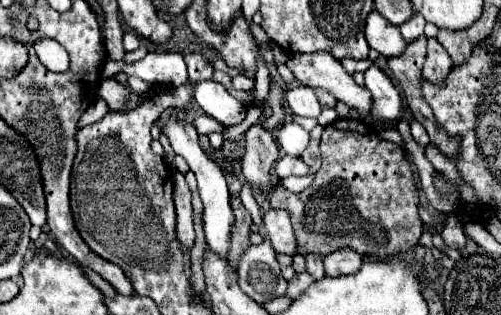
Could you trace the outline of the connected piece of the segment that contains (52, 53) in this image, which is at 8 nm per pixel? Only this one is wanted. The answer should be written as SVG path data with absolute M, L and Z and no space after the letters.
M41 39L35 42L35 51L40 61L53 72L65 72L70 60L65 49L53 39Z

